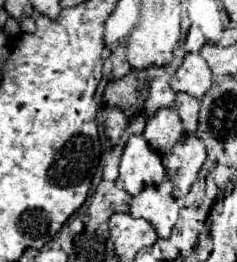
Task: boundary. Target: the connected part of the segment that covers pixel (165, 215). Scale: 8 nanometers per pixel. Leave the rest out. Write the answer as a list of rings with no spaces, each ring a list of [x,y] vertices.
[[[169,180],[159,186],[147,186],[141,194],[133,196],[129,214],[133,218],[145,218],[151,222],[159,238],[169,238],[173,224],[179,220],[179,206],[173,198]]]

